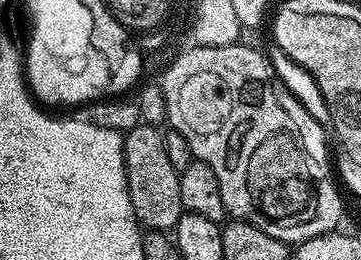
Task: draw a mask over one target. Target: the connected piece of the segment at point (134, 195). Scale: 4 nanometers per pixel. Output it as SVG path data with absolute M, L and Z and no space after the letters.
M144 124L134 127L124 135L127 192L131 196L131 208L137 221L146 231L172 231L185 210L179 196L179 173L167 156L164 138L164 133L158 127Z

